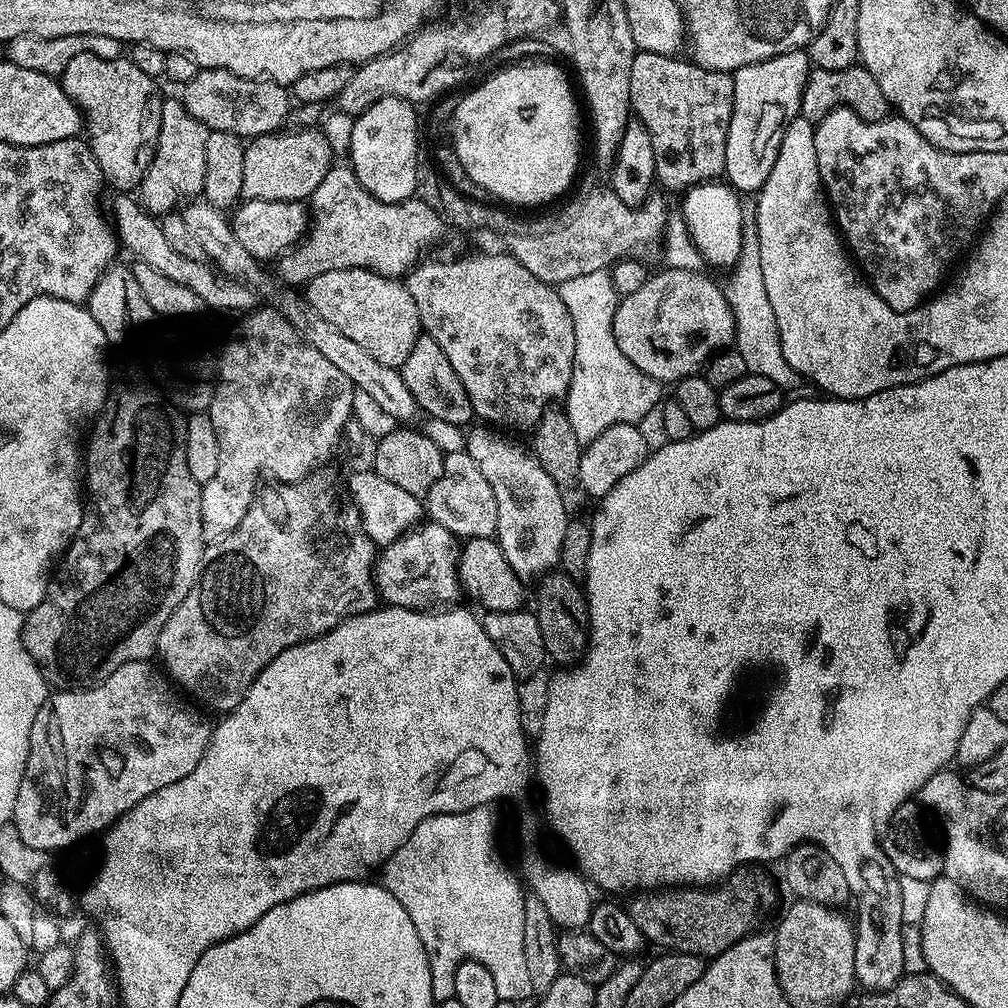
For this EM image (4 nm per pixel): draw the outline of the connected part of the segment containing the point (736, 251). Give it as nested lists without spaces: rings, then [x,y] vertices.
[[[705,182],[695,184],[683,193],[684,210],[682,217],[693,244],[703,256],[705,265],[713,264],[716,268],[731,269],[743,248],[743,228],[746,209],[740,205],[741,197],[735,188],[727,183]]]

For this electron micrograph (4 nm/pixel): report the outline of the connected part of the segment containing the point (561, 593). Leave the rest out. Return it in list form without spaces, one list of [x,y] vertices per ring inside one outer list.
[[[561,570],[547,573],[540,583],[534,611],[542,630],[547,659],[557,660],[560,666],[575,665],[588,650],[588,603],[584,597],[584,589]]]

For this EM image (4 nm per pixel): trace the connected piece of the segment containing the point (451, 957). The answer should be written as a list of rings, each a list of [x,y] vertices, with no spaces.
[[[485,806],[426,818],[413,830],[399,852],[382,866],[384,887],[402,902],[406,914],[410,914],[410,922],[414,922],[416,936],[422,938],[430,962],[432,996],[437,1002],[453,999],[454,974],[463,960],[473,960],[490,970],[502,1000],[519,1002],[533,995],[530,973],[526,970],[526,954],[522,951],[526,892],[521,877],[515,872],[516,877],[496,853],[496,816],[492,811]]]

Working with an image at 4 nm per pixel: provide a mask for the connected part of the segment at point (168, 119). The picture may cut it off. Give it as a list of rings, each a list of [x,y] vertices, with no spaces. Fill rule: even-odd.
[[[180,98],[165,99],[162,106],[162,122],[156,139],[156,149],[144,181],[138,189],[142,207],[149,214],[168,214],[179,202],[180,196],[195,197],[203,193],[206,176],[206,138],[209,129],[186,110]]]

